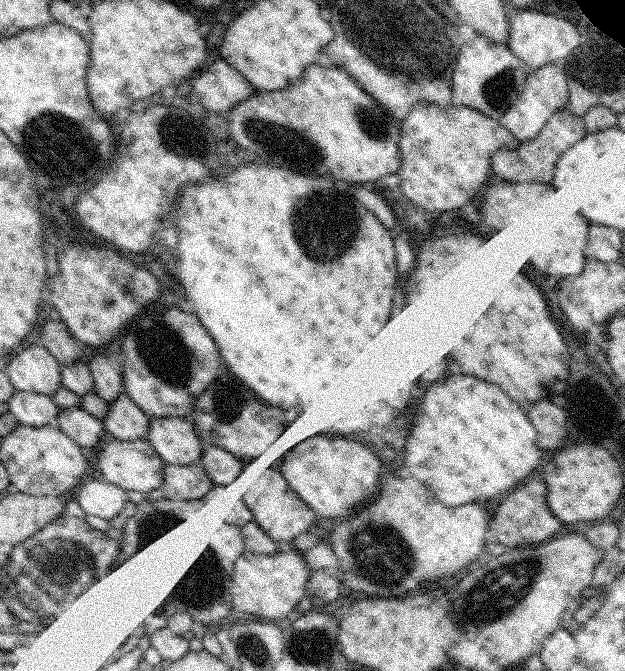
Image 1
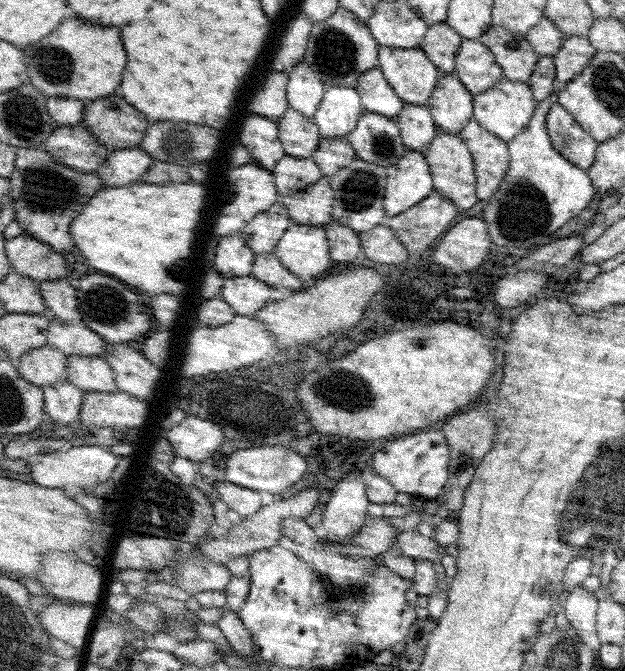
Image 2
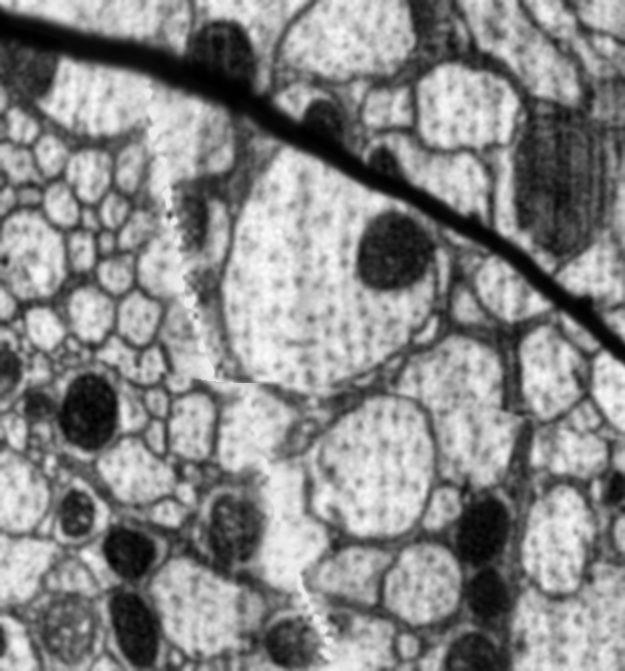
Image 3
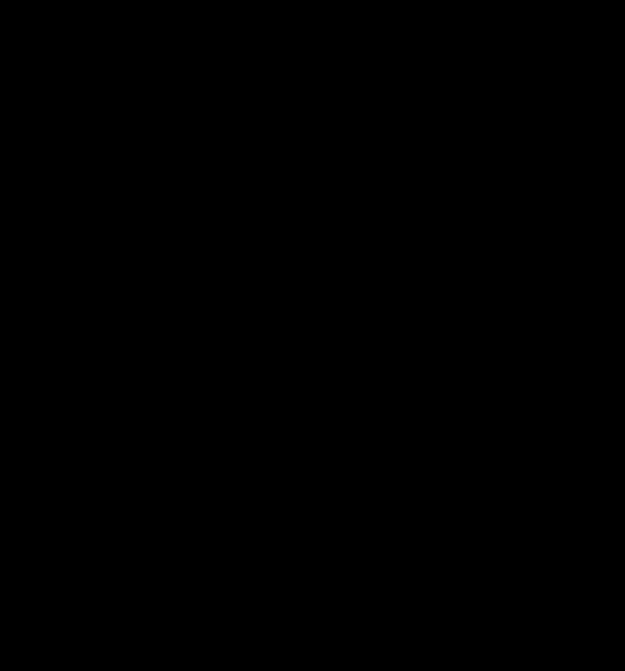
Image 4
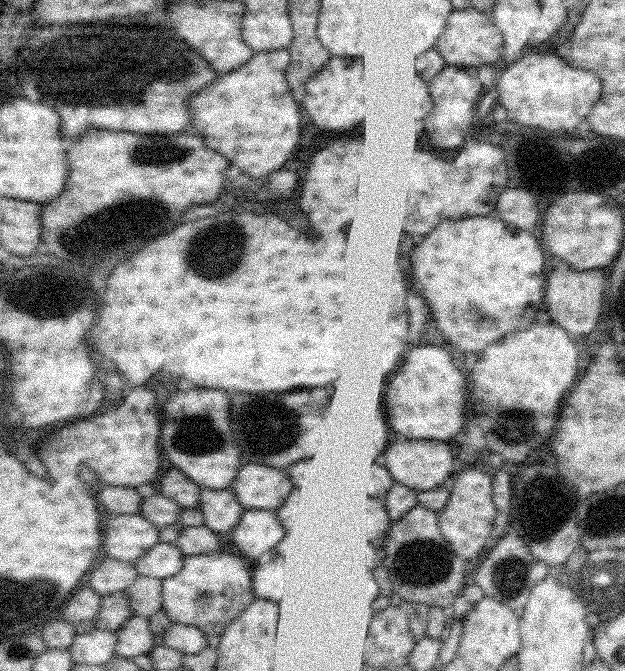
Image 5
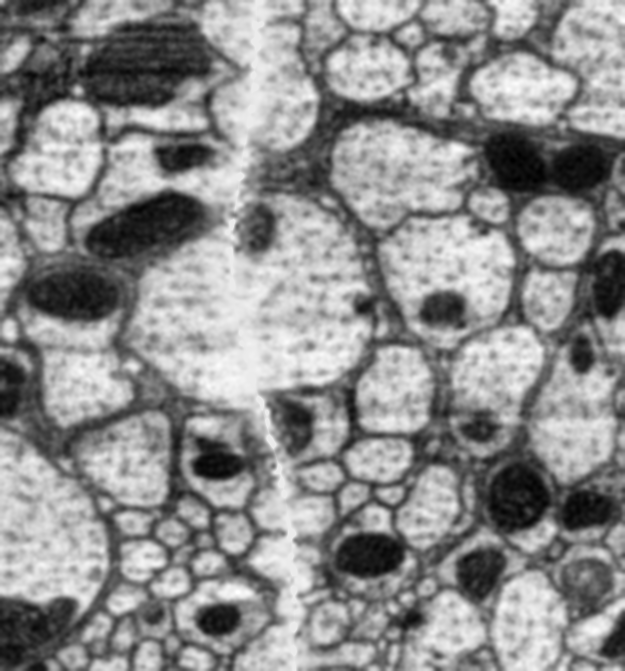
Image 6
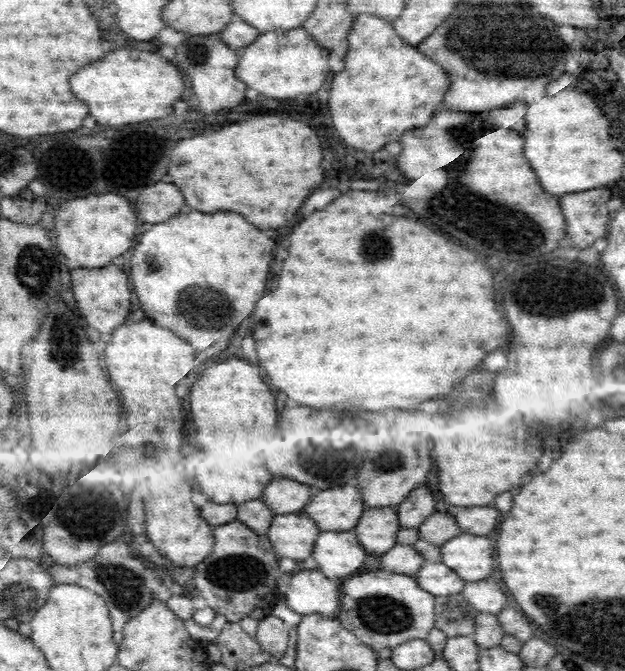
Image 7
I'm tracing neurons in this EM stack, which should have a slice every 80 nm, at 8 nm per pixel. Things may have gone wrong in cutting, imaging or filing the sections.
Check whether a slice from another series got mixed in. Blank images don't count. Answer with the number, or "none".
2

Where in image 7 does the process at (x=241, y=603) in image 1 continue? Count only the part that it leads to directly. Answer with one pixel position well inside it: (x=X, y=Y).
(x=177, y=534)

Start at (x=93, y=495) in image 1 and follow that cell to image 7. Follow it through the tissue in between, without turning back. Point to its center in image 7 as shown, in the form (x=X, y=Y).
(x=309, y=592)

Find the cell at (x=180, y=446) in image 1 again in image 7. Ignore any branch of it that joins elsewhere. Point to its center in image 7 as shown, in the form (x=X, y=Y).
(x=338, y=509)

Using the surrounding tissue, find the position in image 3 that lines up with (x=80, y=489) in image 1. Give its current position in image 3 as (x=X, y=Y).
(x=34, y=310)

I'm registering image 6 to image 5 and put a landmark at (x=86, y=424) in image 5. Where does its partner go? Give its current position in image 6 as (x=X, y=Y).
(x=124, y=426)

